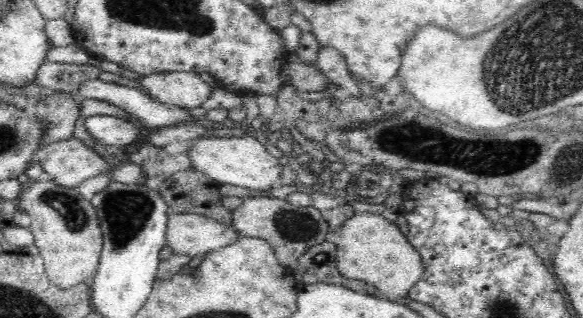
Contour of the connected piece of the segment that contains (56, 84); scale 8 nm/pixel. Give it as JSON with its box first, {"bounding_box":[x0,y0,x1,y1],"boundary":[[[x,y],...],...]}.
{"bounding_box":[27,60,102,104],"boundary":[[[45,60],[37,70],[35,78],[27,83],[39,84],[47,95],[50,91],[65,91],[77,101],[77,104],[81,104],[84,97],[79,95],[80,86],[84,82],[97,78],[101,72],[102,70],[93,65]]]}

